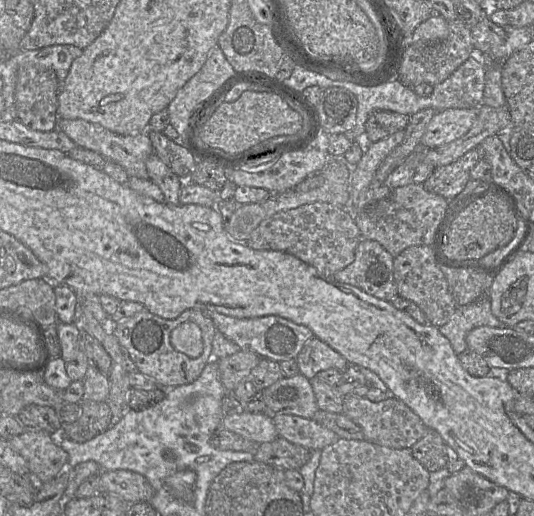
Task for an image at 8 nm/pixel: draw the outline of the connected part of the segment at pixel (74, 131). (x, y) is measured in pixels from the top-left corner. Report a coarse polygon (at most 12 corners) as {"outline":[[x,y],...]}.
{"outline":[[58,118],[77,146],[102,155],[130,177],[149,179],[147,131],[119,135],[83,119]]}

